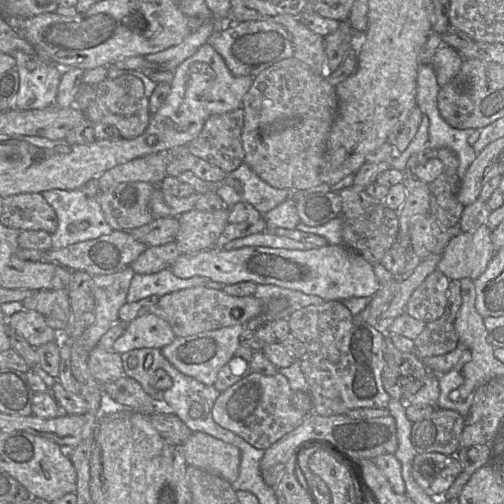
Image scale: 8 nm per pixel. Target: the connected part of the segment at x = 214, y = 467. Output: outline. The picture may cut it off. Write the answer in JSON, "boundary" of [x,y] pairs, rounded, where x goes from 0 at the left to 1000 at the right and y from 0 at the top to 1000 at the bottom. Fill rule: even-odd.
{"boundary":[[[381,859],[359,897],[375,925],[429,940],[458,960],[474,944],[476,893],[411,859]]]}

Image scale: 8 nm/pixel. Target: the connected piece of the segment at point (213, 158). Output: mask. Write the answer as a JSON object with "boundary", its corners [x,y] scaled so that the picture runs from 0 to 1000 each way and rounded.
{"boundary":[[[462,220],[417,230],[395,268],[371,286],[373,300],[458,343],[484,321],[486,302],[478,282],[484,220]]]}

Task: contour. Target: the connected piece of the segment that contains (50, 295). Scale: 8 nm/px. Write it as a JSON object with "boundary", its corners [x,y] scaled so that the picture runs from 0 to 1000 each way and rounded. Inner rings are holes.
{"boundary":[[[81,573],[44,597],[52,613],[67,615],[83,625],[113,631],[135,641],[139,629],[139,591],[133,573]]]}

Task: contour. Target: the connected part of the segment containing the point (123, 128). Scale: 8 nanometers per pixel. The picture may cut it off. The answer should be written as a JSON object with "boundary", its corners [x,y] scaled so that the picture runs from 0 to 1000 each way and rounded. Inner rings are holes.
{"boundary":[[[256,147],[226,157],[210,155],[188,167],[163,165],[149,194],[149,210],[187,246],[228,250],[238,272],[248,276],[274,272],[296,246],[296,194],[286,187],[286,167]]]}

